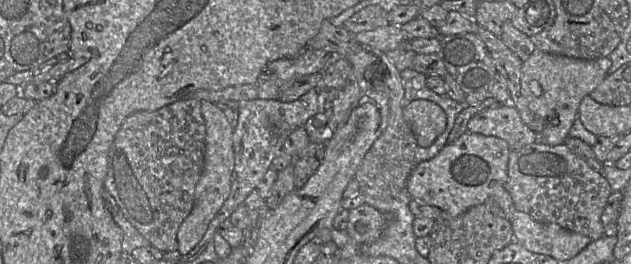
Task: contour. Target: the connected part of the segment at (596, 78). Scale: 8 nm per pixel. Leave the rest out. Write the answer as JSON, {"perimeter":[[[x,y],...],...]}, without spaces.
{"perimeter":[[[535,49],[523,63],[521,90],[528,101],[529,109],[544,121],[539,141],[550,146],[565,142],[575,121],[581,100],[590,95],[608,76],[611,64],[610,57],[578,59]]]}

